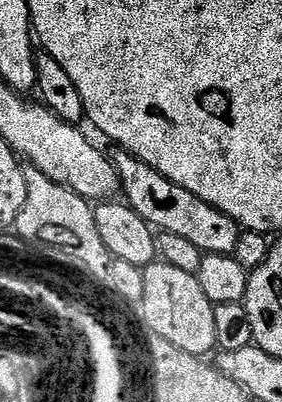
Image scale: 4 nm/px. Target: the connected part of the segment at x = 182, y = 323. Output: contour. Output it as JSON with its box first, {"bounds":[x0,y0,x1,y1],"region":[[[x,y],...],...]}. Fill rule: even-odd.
{"bounds":[140,258,217,358],"region":[[[161,258],[147,264],[141,269],[141,274],[144,298],[140,311],[145,324],[158,337],[166,340],[171,349],[201,358],[207,357],[210,351],[213,353],[217,347],[214,305],[200,288],[198,277],[167,264]]]}

